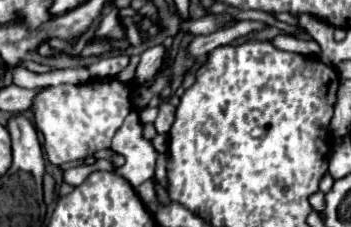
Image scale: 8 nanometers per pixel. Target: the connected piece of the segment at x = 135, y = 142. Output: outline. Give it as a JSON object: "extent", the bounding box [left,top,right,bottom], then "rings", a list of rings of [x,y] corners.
{"extent":[111,110,155,188],"rings":[[[131,110],[123,126],[115,132],[111,144],[113,152],[123,154],[127,160],[121,168],[115,168],[113,172],[123,176],[127,182],[131,182],[133,188],[155,176],[155,148],[149,140],[141,136],[141,132],[143,126],[139,122],[137,110]]]}

